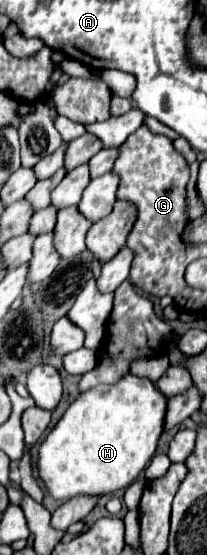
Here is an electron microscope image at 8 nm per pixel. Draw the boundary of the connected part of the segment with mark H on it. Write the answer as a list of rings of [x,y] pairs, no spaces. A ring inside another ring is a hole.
[[[130,373],[120,377],[120,381],[114,385],[96,385],[88,391],[82,391],[40,445],[38,475],[44,481],[46,491],[54,499],[68,501],[80,493],[112,495],[114,491],[128,487],[138,477],[138,473],[148,465],[156,451],[158,439],[164,431],[166,403],[168,403],[166,395],[150,379],[136,377]]]

